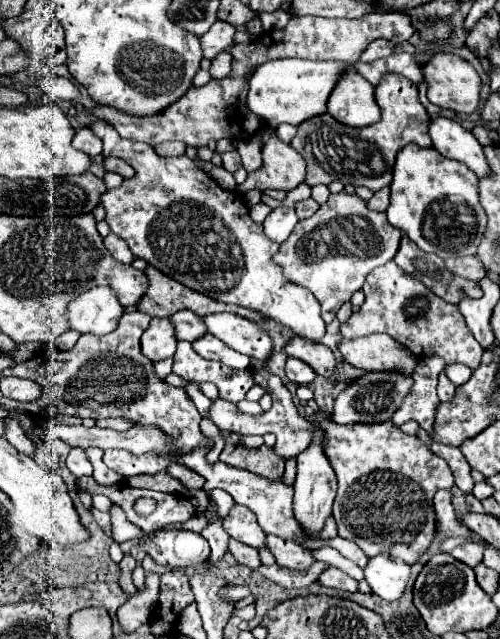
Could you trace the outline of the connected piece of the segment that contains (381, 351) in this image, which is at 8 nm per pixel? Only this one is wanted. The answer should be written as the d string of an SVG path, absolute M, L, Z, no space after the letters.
M370 334L338 344L344 360L364 372L400 372L410 376L418 358L388 334Z

